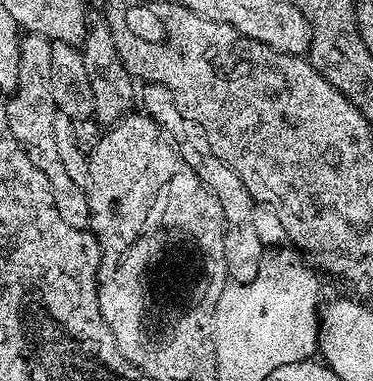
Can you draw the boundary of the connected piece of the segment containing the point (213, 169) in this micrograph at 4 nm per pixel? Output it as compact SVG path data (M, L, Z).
M209 151L202 152L190 154L189 160L193 171L202 179L203 186L215 196L217 203L221 203L223 220L226 225L223 234L225 235L227 276L234 284L244 285L257 279L257 271L265 256L265 246L257 237L256 228L253 227L253 213L257 202L249 195L249 191L245 191L245 183L241 183L233 167L221 163L221 159L217 159Z

